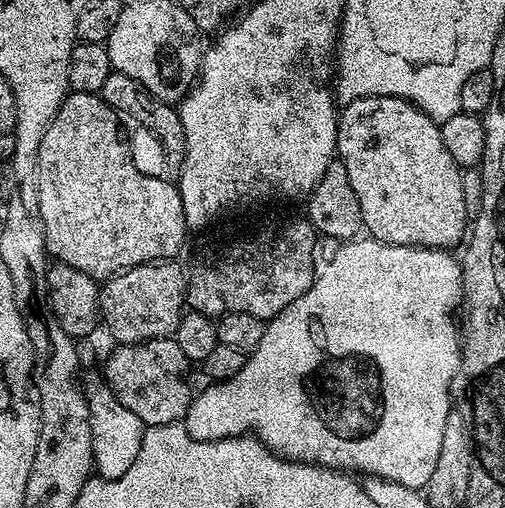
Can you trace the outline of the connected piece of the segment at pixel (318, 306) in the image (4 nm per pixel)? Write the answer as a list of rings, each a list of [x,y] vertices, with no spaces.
[[[357,237],[351,241],[345,242],[332,255],[332,260],[328,264],[319,268],[318,274],[313,278],[310,289],[306,289],[306,293],[302,293],[302,297],[298,297],[298,301],[294,301],[290,305],[286,305],[286,309],[282,309],[282,313],[278,313],[273,319],[267,320],[262,337],[258,341],[256,350],[251,352],[245,358],[242,369],[238,369],[238,373],[233,379],[222,379],[213,382],[212,387],[208,387],[205,391],[197,390],[195,392],[192,404],[188,407],[188,413],[182,420],[182,425],[190,433],[192,439],[201,439],[202,441],[214,441],[215,439],[235,439],[244,437],[251,433],[260,442],[265,443],[270,451],[276,455],[286,459],[294,459],[297,463],[315,463],[318,467],[327,467],[335,469],[341,473],[356,473],[352,471],[361,471],[361,476],[367,477],[377,475],[383,479],[394,481],[398,485],[406,485],[417,489],[427,488],[430,481],[430,473],[434,473],[434,465],[438,461],[438,448],[442,445],[442,428],[447,425],[450,412],[448,412],[448,403],[450,407],[450,396],[454,391],[454,380],[458,369],[460,368],[460,337],[458,334],[457,316],[452,316],[452,310],[459,308],[462,303],[464,293],[464,269],[459,258],[452,256],[453,252],[448,249],[437,249],[434,247],[403,247],[402,245],[394,245],[393,243],[382,243],[378,239],[371,237]]]

